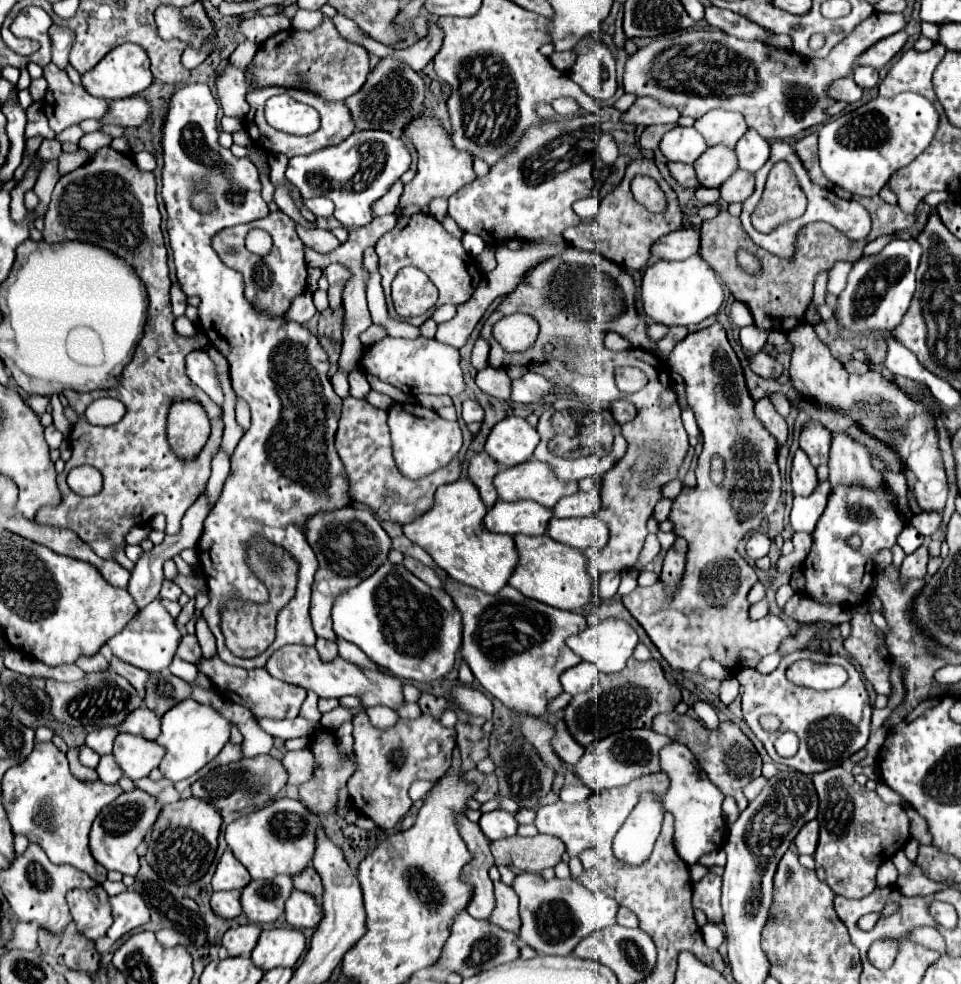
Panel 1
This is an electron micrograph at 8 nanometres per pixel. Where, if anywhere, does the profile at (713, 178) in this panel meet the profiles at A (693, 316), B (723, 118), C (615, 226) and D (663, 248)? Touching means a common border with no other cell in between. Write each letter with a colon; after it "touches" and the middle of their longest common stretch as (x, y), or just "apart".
A: apart
B: touches (722, 143)
C: apart
D: apart

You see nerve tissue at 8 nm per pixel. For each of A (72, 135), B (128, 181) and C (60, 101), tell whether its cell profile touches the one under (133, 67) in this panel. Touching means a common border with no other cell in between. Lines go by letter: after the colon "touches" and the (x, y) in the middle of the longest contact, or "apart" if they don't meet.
A: apart
B: apart
C: touches (94, 95)

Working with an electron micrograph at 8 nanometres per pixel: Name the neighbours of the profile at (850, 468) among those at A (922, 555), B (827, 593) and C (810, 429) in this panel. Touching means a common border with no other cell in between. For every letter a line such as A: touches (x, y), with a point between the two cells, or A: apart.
A: apart
B: touches (860, 484)
C: touches (829, 446)

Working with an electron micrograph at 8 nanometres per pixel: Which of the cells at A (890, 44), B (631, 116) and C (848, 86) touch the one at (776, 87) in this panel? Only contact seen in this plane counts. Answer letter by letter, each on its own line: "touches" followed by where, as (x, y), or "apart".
A: touches (878, 41)
B: touches (661, 102)
C: touches (832, 83)

